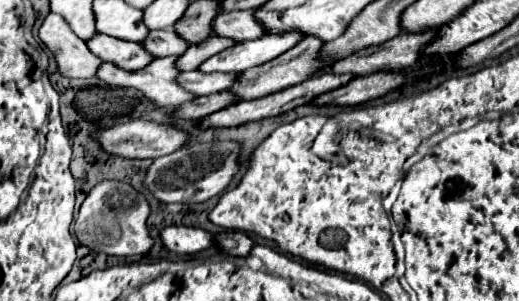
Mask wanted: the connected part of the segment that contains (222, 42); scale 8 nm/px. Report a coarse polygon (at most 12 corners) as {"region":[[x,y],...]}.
{"region":[[209,36],[189,46],[179,56],[177,68],[197,70],[203,60],[235,42],[225,36]]}

